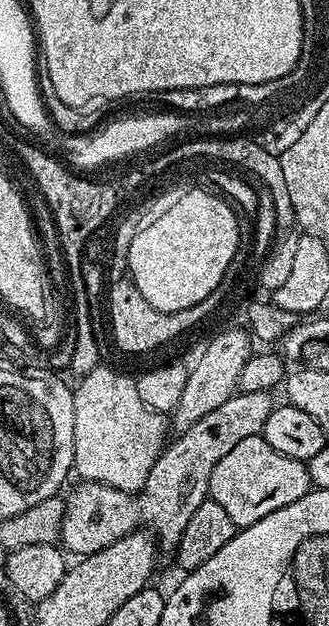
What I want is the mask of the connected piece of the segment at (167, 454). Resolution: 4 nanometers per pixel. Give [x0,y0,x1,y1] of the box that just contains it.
[60,392,276,557]

